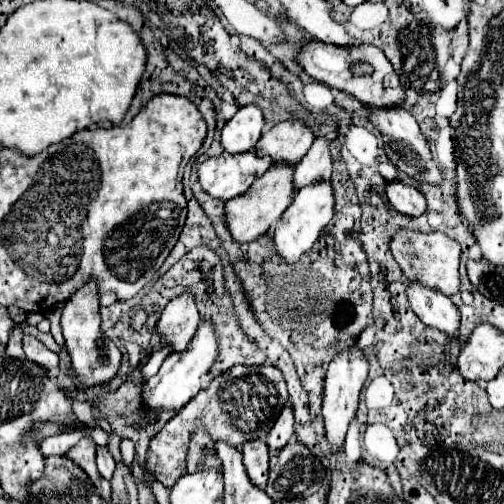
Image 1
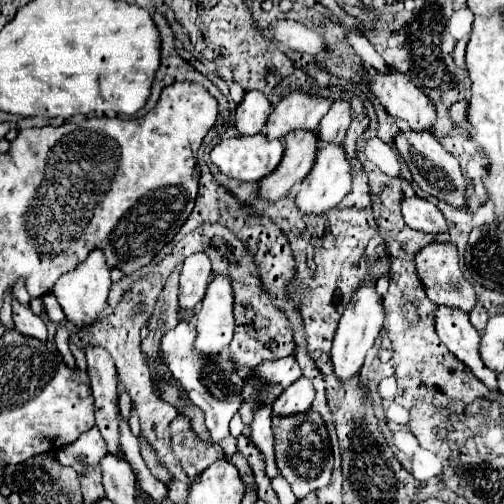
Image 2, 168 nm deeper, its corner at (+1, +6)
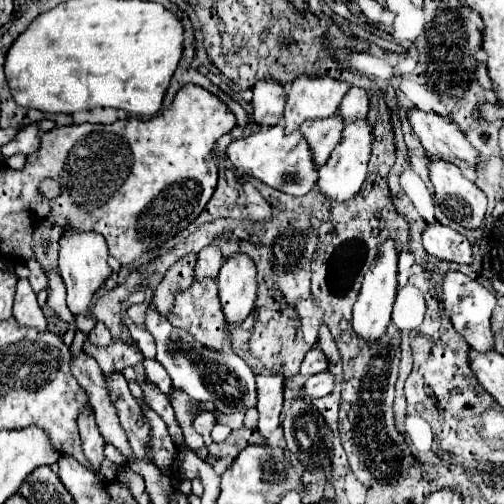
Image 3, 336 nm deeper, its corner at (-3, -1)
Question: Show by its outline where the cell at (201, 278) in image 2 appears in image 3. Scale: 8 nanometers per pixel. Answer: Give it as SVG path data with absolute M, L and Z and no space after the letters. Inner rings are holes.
M203 247L199 251L197 257L197 265L195 265L195 277L197 279L205 279L205 277L217 277L217 271L223 265L223 255L219 247Z

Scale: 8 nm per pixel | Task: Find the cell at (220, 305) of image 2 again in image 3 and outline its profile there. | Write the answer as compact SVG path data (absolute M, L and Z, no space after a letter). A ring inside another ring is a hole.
M249 255L229 257L219 271L219 299L229 325L239 325L251 311L257 293L257 271Z

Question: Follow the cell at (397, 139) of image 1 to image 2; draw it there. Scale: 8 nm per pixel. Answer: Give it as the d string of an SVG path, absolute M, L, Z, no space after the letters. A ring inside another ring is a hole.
M397 132L395 134L395 148L399 152L399 156L403 158L403 162L407 164L413 182L427 192L429 196L435 196L439 200L445 200L453 206L463 206L465 202L465 180L459 168L459 162L445 152L445 148L439 144L439 140L431 134L431 132Z

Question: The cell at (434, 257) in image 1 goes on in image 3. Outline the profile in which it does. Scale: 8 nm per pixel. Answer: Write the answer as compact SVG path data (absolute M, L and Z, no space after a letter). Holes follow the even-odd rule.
M449 271L443 279L443 303L445 303L445 311L447 311L455 331L465 337L465 341L471 345L473 351L477 351L477 353L493 351L491 313L497 303L495 293L491 293L481 283L469 279L467 275L463 275L459 271Z

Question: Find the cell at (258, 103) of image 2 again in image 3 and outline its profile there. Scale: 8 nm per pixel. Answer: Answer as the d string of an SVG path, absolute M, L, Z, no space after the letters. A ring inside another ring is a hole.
M261 79L253 87L253 117L261 127L281 123L285 109L285 89L275 79Z

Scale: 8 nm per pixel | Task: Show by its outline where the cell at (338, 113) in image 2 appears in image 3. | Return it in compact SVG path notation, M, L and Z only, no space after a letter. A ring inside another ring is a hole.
M349 87L339 105L339 115L345 121L355 121L365 117L367 111L369 111L369 93L361 87Z

